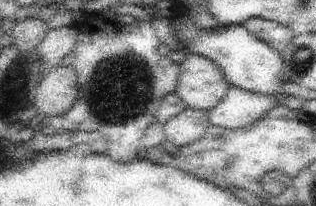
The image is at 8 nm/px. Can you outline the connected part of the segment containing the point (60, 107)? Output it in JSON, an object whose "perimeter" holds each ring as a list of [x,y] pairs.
{"perimeter":[[[73,65],[55,67],[41,81],[34,105],[45,117],[64,115],[79,99],[79,77]]]}

